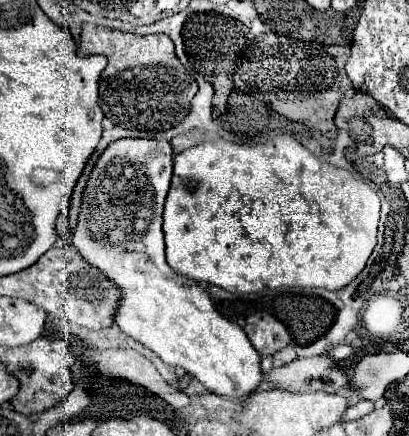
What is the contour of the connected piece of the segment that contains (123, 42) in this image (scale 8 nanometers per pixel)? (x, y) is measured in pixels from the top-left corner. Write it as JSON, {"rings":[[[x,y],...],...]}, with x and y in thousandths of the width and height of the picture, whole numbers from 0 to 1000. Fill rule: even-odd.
{"rings":[[[208,53],[188,122],[203,131],[222,122],[262,131],[267,149],[252,158],[242,186],[242,245],[281,287],[345,300],[403,300],[462,259],[482,190],[438,144],[423,94],[408,80],[320,80]]]}

